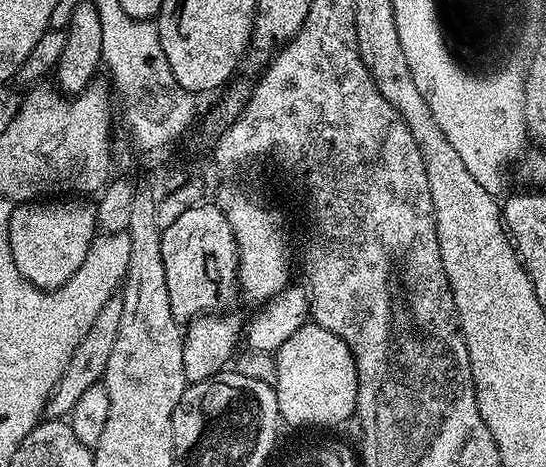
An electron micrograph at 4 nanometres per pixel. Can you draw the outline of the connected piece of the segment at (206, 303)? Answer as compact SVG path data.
M189 206L173 223L161 231L163 248L163 273L167 276L167 300L171 300L171 316L182 324L194 318L204 318L210 314L221 314L236 298L239 298L237 284L237 245L231 232L224 209L217 206Z

